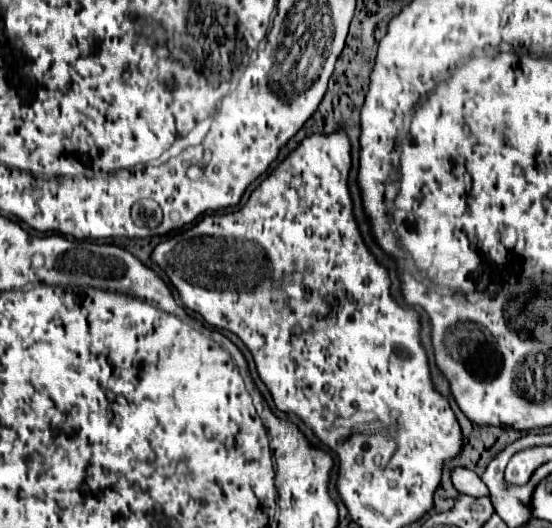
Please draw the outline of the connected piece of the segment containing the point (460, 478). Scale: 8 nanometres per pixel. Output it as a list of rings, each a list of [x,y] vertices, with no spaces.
[[[460,466],[452,468],[450,480],[460,494],[468,494],[468,496],[488,496],[490,494],[486,484],[476,476],[476,472],[468,468],[460,468]]]

